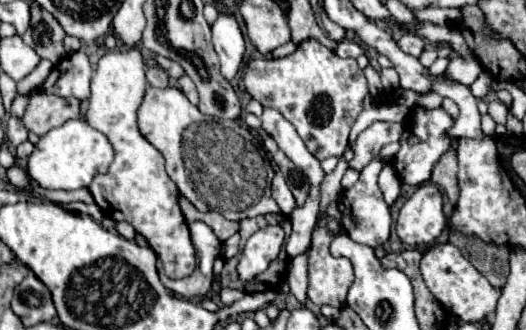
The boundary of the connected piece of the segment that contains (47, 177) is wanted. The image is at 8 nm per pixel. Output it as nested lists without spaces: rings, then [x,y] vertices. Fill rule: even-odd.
[[[78,118],[52,128],[46,136],[40,138],[32,156],[28,158],[28,174],[48,190],[78,190],[86,188],[96,174],[106,172],[112,160],[114,148],[108,138],[94,130],[84,118]]]

